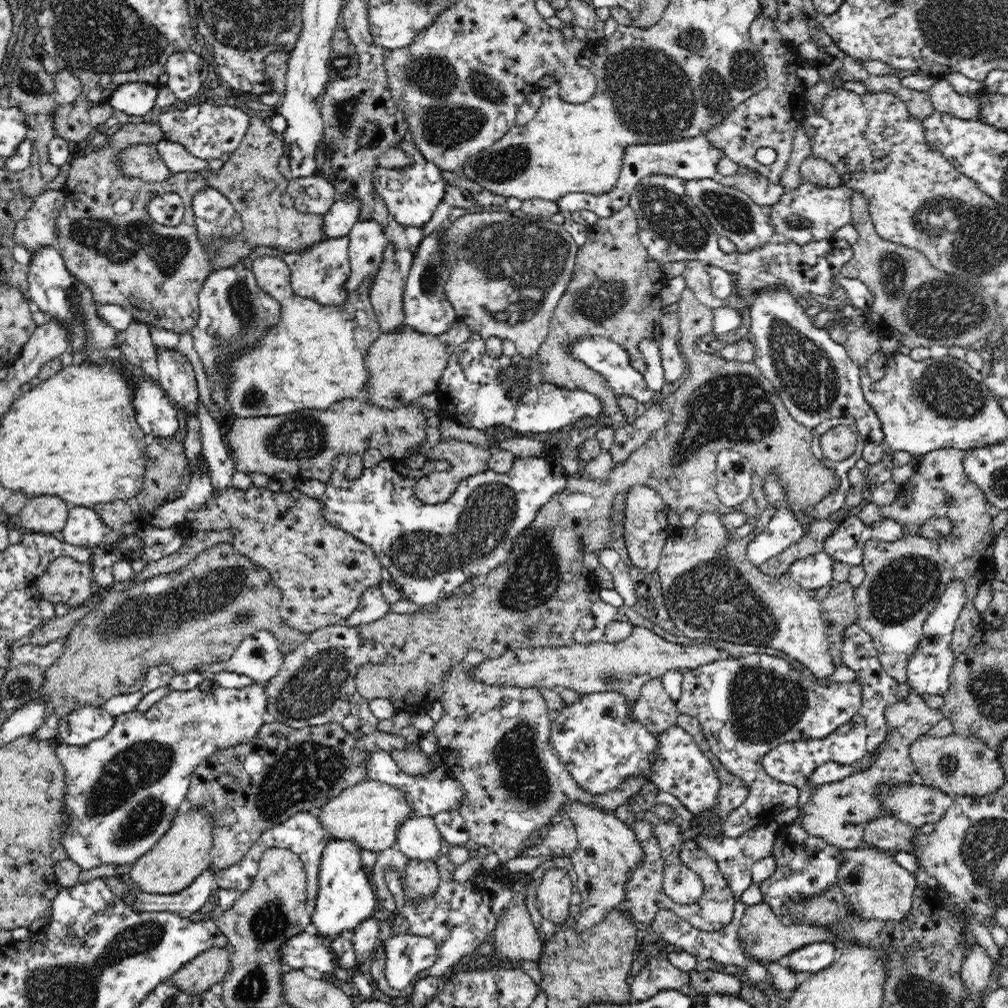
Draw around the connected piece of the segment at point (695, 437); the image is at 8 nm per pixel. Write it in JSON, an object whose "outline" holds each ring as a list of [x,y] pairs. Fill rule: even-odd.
{"outline":[[[686,287],[686,289],[682,292],[680,301],[677,303],[678,307],[680,307],[680,318],[679,318],[679,334],[682,338],[678,342],[679,348],[682,353],[686,355],[686,359],[688,359],[688,378],[682,382],[678,389],[674,389],[672,393],[672,397],[670,400],[670,404],[672,406],[672,416],[668,422],[666,422],[665,427],[652,432],[652,435],[648,438],[648,441],[638,447],[635,448],[629,455],[626,460],[623,460],[621,463],[617,465],[611,466],[606,476],[596,477],[596,482],[594,482],[594,477],[591,476],[578,476],[578,477],[567,477],[564,481],[565,486],[560,491],[552,495],[552,498],[539,508],[539,511],[535,514],[534,520],[521,532],[521,535],[518,535],[515,538],[512,550],[509,552],[508,558],[496,568],[490,570],[490,573],[487,577],[483,578],[480,581],[478,586],[475,586],[475,590],[470,594],[462,595],[459,591],[454,592],[452,595],[448,595],[444,598],[439,598],[437,601],[434,601],[432,604],[421,605],[421,607],[412,614],[400,614],[389,612],[386,616],[375,620],[374,622],[370,622],[368,624],[363,624],[358,627],[359,629],[359,638],[361,640],[372,640],[378,643],[381,643],[387,651],[386,657],[384,658],[384,662],[377,663],[376,665],[360,665],[359,669],[356,673],[355,683],[358,689],[360,696],[367,698],[368,700],[372,700],[374,698],[385,698],[389,700],[398,710],[403,710],[408,713],[414,714],[418,711],[422,711],[426,708],[426,706],[432,704],[435,700],[440,698],[443,693],[443,689],[441,688],[441,680],[443,679],[443,674],[446,671],[449,671],[452,666],[457,665],[458,663],[464,663],[466,653],[470,648],[475,648],[479,650],[481,654],[484,654],[486,659],[495,659],[502,656],[506,651],[512,651],[519,648],[530,648],[530,647],[558,647],[558,646],[570,646],[575,643],[574,640],[574,632],[578,628],[580,624],[580,620],[582,616],[588,614],[590,612],[592,604],[596,602],[599,598],[598,593],[601,588],[597,585],[592,585],[591,578],[593,574],[588,572],[588,569],[584,566],[582,558],[584,557],[584,553],[582,553],[582,549],[578,549],[578,542],[581,542],[584,547],[583,550],[588,552],[596,552],[598,550],[602,550],[605,548],[610,548],[612,546],[612,529],[610,527],[610,516],[612,514],[612,494],[626,494],[627,490],[631,486],[642,485],[642,486],[650,486],[660,495],[662,495],[662,500],[664,501],[665,510],[667,513],[678,513],[681,514],[687,510],[688,508],[693,508],[697,511],[698,514],[703,513],[704,511],[718,511],[718,515],[722,516],[728,514],[730,511],[740,511],[746,514],[746,518],[748,520],[752,520],[752,518],[759,517],[762,512],[767,512],[767,508],[770,505],[770,502],[767,498],[763,490],[764,482],[766,482],[766,478],[770,478],[770,474],[777,474],[778,482],[781,482],[781,485],[784,486],[782,489],[782,494],[787,496],[787,504],[789,504],[789,508],[791,511],[797,516],[797,519],[801,524],[803,524],[803,528],[808,530],[812,520],[808,519],[808,517],[804,517],[802,512],[808,512],[808,510],[812,510],[812,506],[816,503],[820,502],[820,500],[831,494],[832,490],[838,486],[838,477],[832,469],[828,469],[822,462],[818,462],[818,459],[812,454],[810,447],[813,442],[813,435],[810,429],[804,427],[800,422],[794,420],[791,417],[791,414],[788,412],[788,409],[784,406],[784,403],[781,401],[781,398],[776,394],[774,385],[772,381],[768,379],[762,372],[761,369],[754,363],[742,363],[737,361],[728,361],[724,358],[724,356],[714,356],[712,354],[705,354],[698,349],[697,341],[708,337],[714,331],[714,318],[713,318],[713,310],[701,304],[697,299],[694,292],[690,289],[690,287]],[[721,450],[735,450],[740,454],[746,457],[751,465],[751,485],[750,485],[750,494],[748,494],[746,500],[741,502],[737,506],[733,508],[728,508],[726,505],[723,505],[722,502],[719,501],[717,489],[718,486],[718,476],[717,476],[717,454]]]}

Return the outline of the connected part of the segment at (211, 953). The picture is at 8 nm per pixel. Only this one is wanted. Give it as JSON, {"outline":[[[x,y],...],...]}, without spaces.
{"outline":[[[212,947],[187,962],[173,974],[172,979],[178,985],[178,989],[188,994],[206,995],[211,986],[226,978],[230,963],[230,948]]]}

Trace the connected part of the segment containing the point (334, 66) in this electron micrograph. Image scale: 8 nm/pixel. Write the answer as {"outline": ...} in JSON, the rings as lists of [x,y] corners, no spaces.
{"outline":[[[346,29],[335,30],[331,38],[331,53],[327,62],[330,80],[353,77],[359,69],[359,56]]]}

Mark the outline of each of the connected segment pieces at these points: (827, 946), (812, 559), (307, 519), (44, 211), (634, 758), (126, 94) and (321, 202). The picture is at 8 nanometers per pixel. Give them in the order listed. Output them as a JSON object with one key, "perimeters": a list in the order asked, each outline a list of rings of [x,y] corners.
{"perimeters":[[[[829,941],[812,943],[789,954],[789,966],[794,973],[808,977],[834,963],[834,945]]],[[[817,552],[795,560],[789,566],[792,579],[808,590],[818,590],[833,580],[832,564],[835,560],[826,552]]],[[[233,485],[230,488],[215,489],[210,500],[200,504],[196,510],[186,512],[185,520],[196,531],[232,529],[230,545],[272,576],[272,582],[282,595],[279,608],[281,618],[288,626],[300,632],[311,633],[343,622],[358,608],[362,593],[370,586],[377,586],[382,580],[383,564],[374,549],[346,531],[330,525],[322,515],[320,500],[301,494],[298,490],[277,493],[254,485],[246,490],[238,490]]],[[[48,189],[34,198],[33,205],[13,232],[15,244],[22,244],[33,252],[44,246],[56,246],[58,227],[56,218],[64,208],[66,195],[62,190]]],[[[616,691],[592,692],[580,694],[581,697],[571,706],[566,705],[556,720],[551,722],[550,742],[559,757],[564,761],[566,769],[573,776],[578,787],[595,796],[606,795],[618,791],[631,776],[644,776],[651,781],[652,766],[656,762],[656,746],[658,735],[652,735],[640,721],[632,719],[626,713],[627,703],[622,693]]],[[[129,82],[121,84],[110,98],[110,106],[120,113],[125,113],[130,120],[140,119],[154,106],[158,88],[147,82]]],[[[292,177],[286,192],[293,200],[295,209],[302,213],[326,213],[336,201],[336,189],[324,177]]]]}

